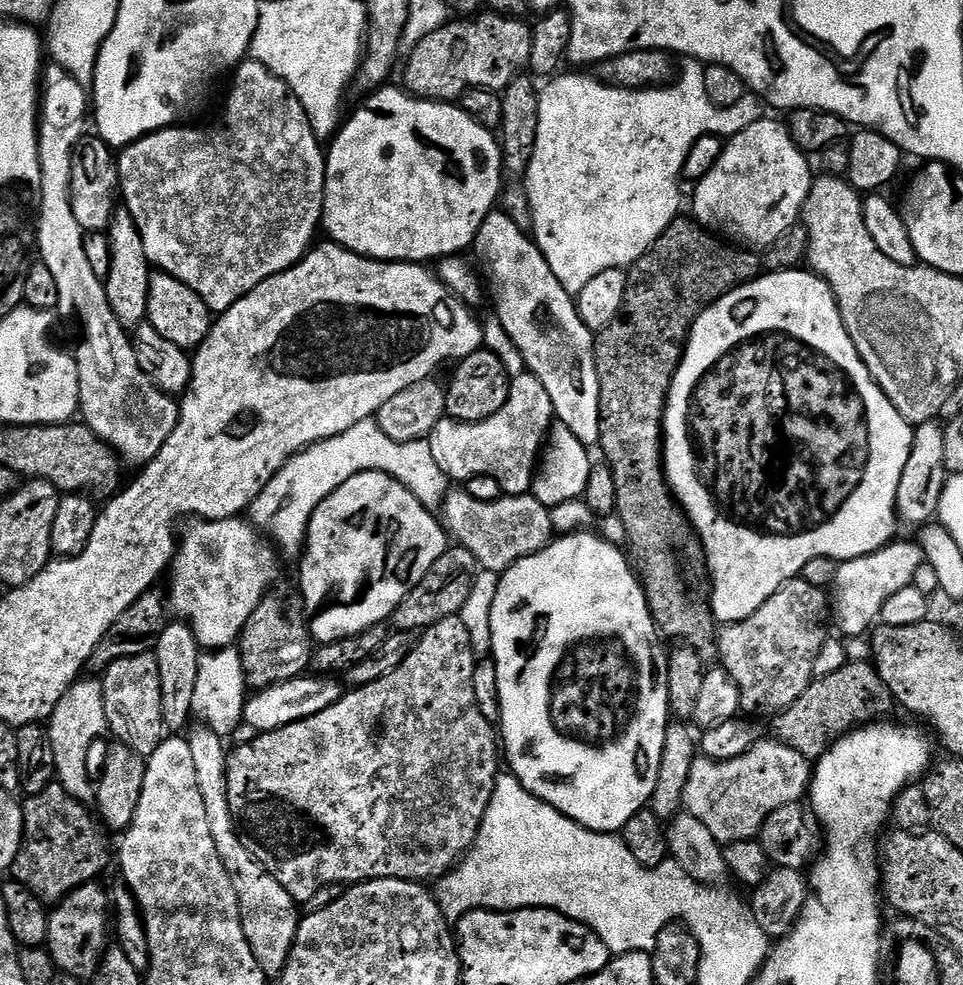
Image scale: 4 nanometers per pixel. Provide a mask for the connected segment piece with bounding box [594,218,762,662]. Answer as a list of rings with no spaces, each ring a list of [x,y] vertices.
[[[684,219],[673,220],[652,251],[632,265],[628,272],[626,298],[618,318],[614,318],[614,322],[610,322],[610,326],[595,337],[594,358],[600,383],[598,448],[604,451],[603,459],[614,474],[614,486],[618,486],[615,515],[620,516],[624,536],[628,539],[627,551],[634,571],[644,586],[648,608],[652,611],[657,629],[667,639],[669,636],[676,640],[672,642],[693,648],[705,662],[712,662],[718,656],[718,621],[712,609],[710,569],[705,563],[700,533],[692,527],[689,513],[677,504],[664,475],[664,405],[668,402],[668,391],[684,356],[684,346],[693,322],[709,304],[761,275],[762,260],[755,251],[722,242],[719,235],[709,232],[695,219]]]

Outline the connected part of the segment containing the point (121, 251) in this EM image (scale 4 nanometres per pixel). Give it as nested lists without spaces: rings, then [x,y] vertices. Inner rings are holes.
[[[120,206],[112,213],[112,224],[107,230],[110,242],[110,274],[104,281],[106,298],[110,302],[110,310],[114,310],[118,323],[125,329],[135,330],[145,323],[148,314],[148,295],[150,294],[150,278],[153,267],[146,258],[146,246],[142,246],[142,234],[128,213],[127,207]]]

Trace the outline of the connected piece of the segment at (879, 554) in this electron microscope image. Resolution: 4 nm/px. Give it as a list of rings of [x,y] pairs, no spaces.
[[[898,541],[868,556],[843,561],[837,567],[830,589],[830,618],[839,635],[864,636],[871,629],[870,624],[879,619],[886,600],[899,590],[911,587],[919,566],[926,562],[926,552],[912,542]]]

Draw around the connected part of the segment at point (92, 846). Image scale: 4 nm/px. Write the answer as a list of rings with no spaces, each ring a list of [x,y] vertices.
[[[54,782],[42,794],[27,797],[23,806],[22,850],[14,858],[11,879],[26,886],[45,906],[55,906],[83,884],[101,879],[99,876],[108,868],[109,833],[85,801],[75,800],[59,782]]]

